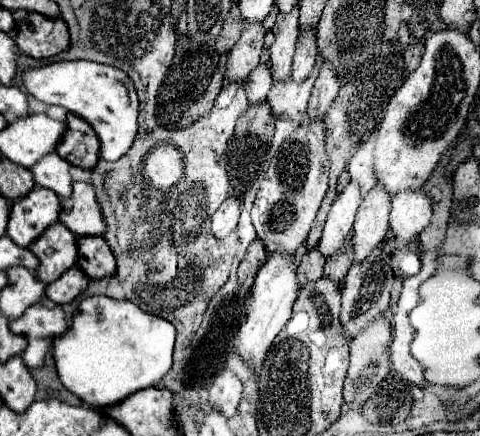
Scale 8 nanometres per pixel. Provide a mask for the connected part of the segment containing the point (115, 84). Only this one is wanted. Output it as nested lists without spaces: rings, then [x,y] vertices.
[[[62,60],[26,68],[22,72],[22,82],[26,90],[38,100],[46,104],[58,104],[68,112],[84,118],[98,136],[100,158],[118,160],[132,146],[138,130],[138,96],[126,72],[88,60]]]

